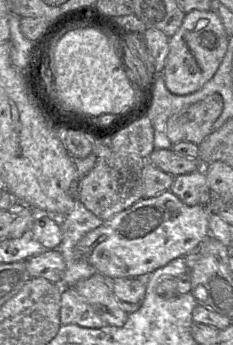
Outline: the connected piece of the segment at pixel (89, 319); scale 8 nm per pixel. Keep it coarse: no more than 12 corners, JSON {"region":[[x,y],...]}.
{"region":[[63,288],[61,325],[108,325],[73,288]]}

